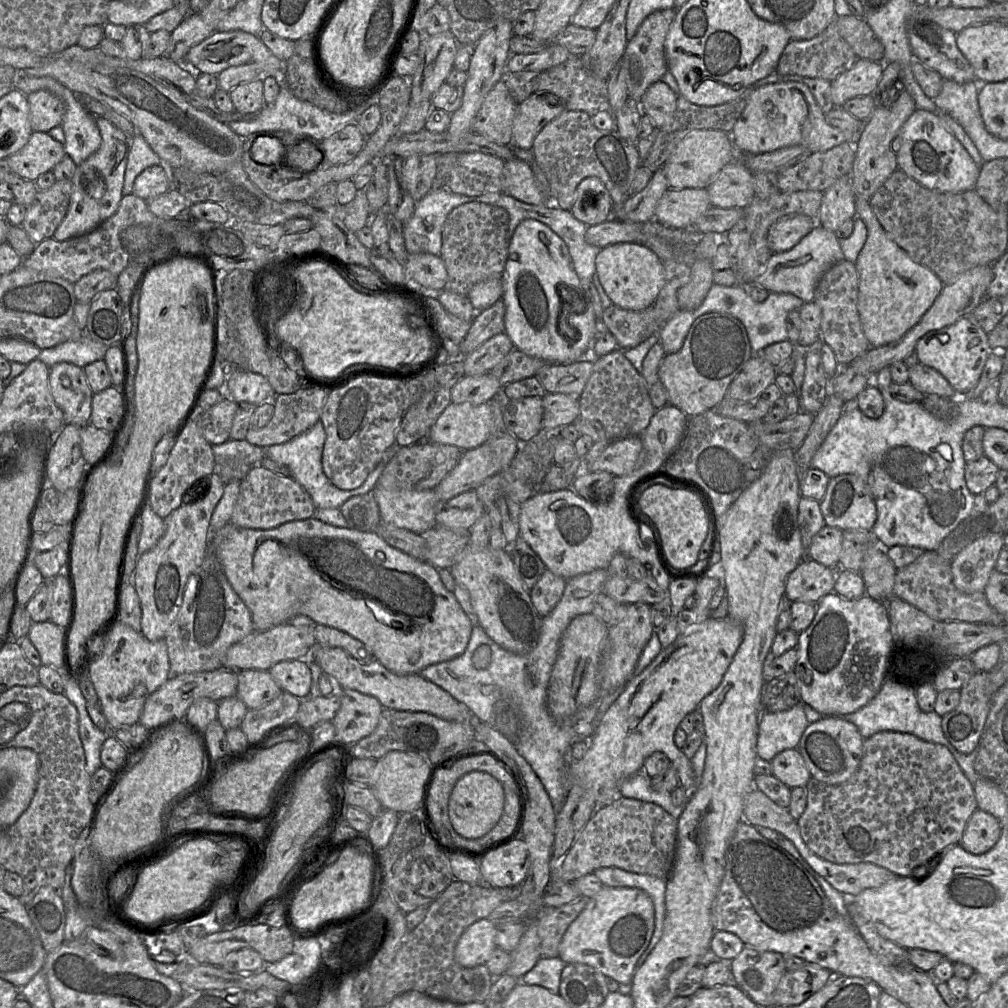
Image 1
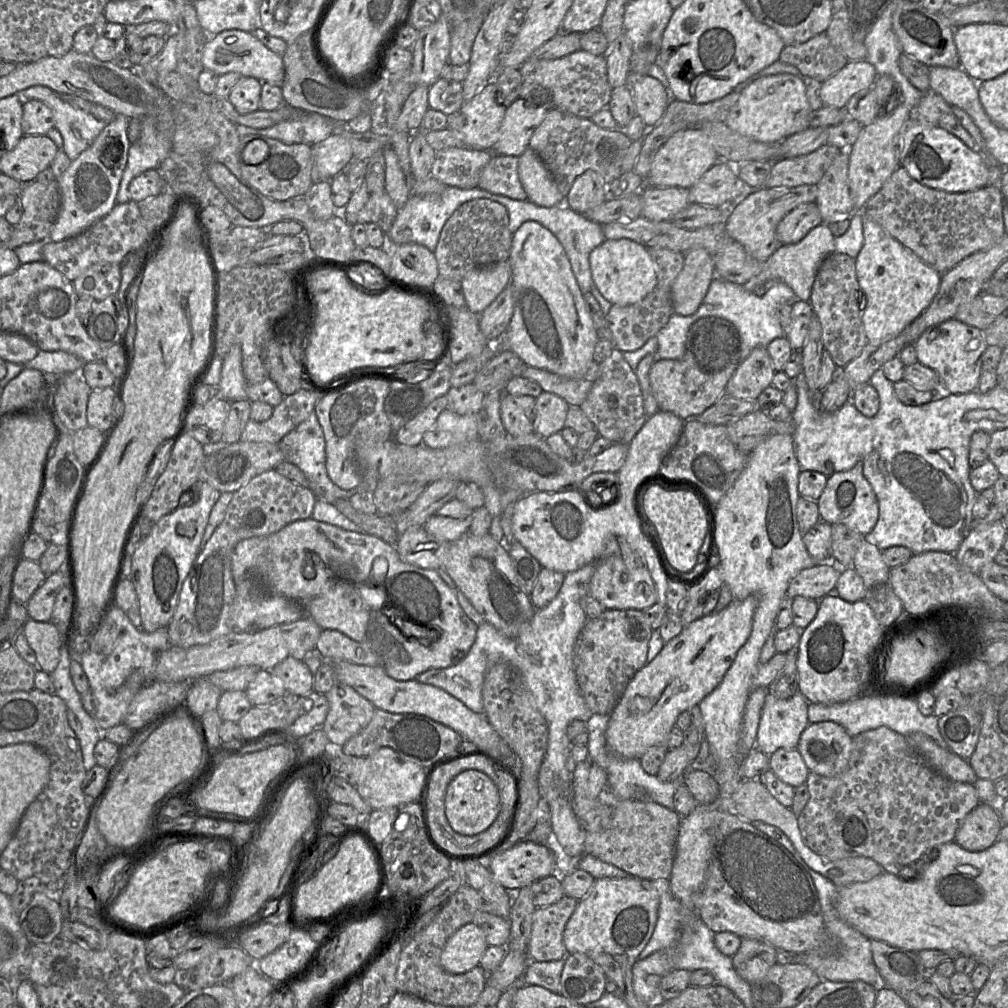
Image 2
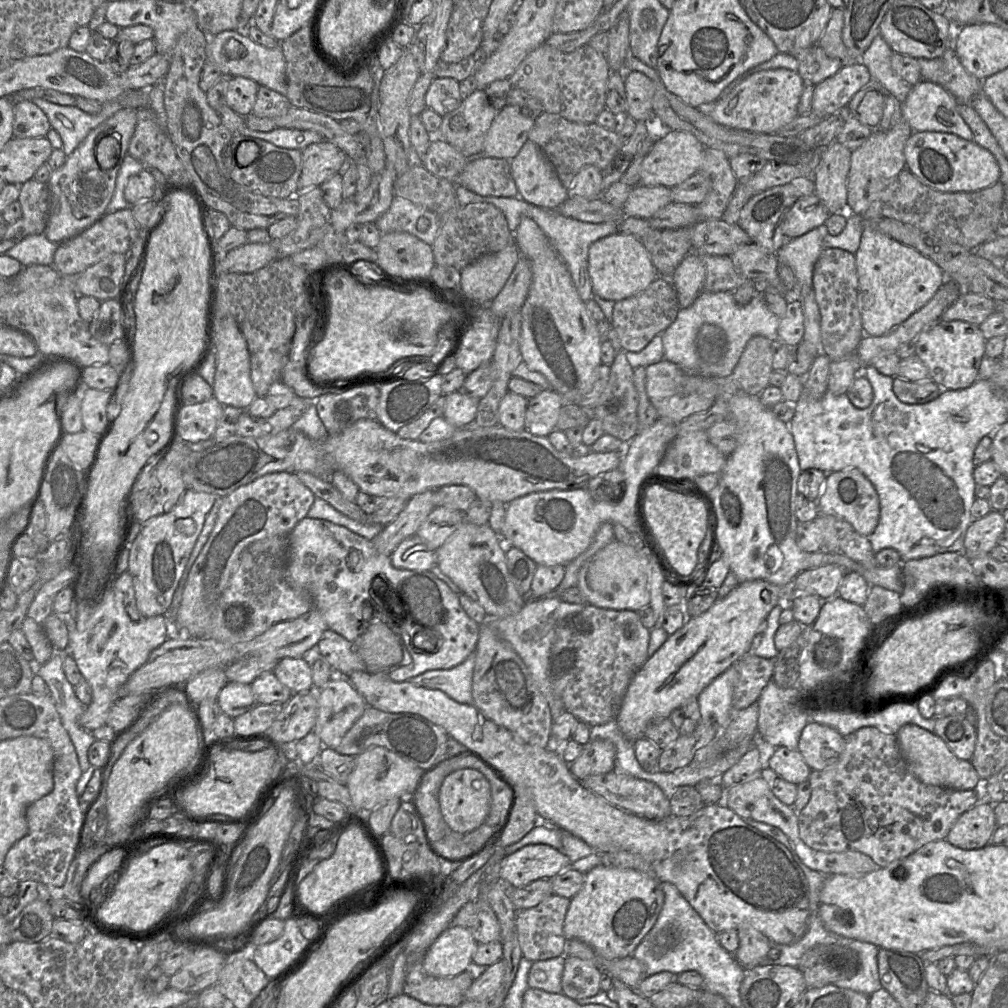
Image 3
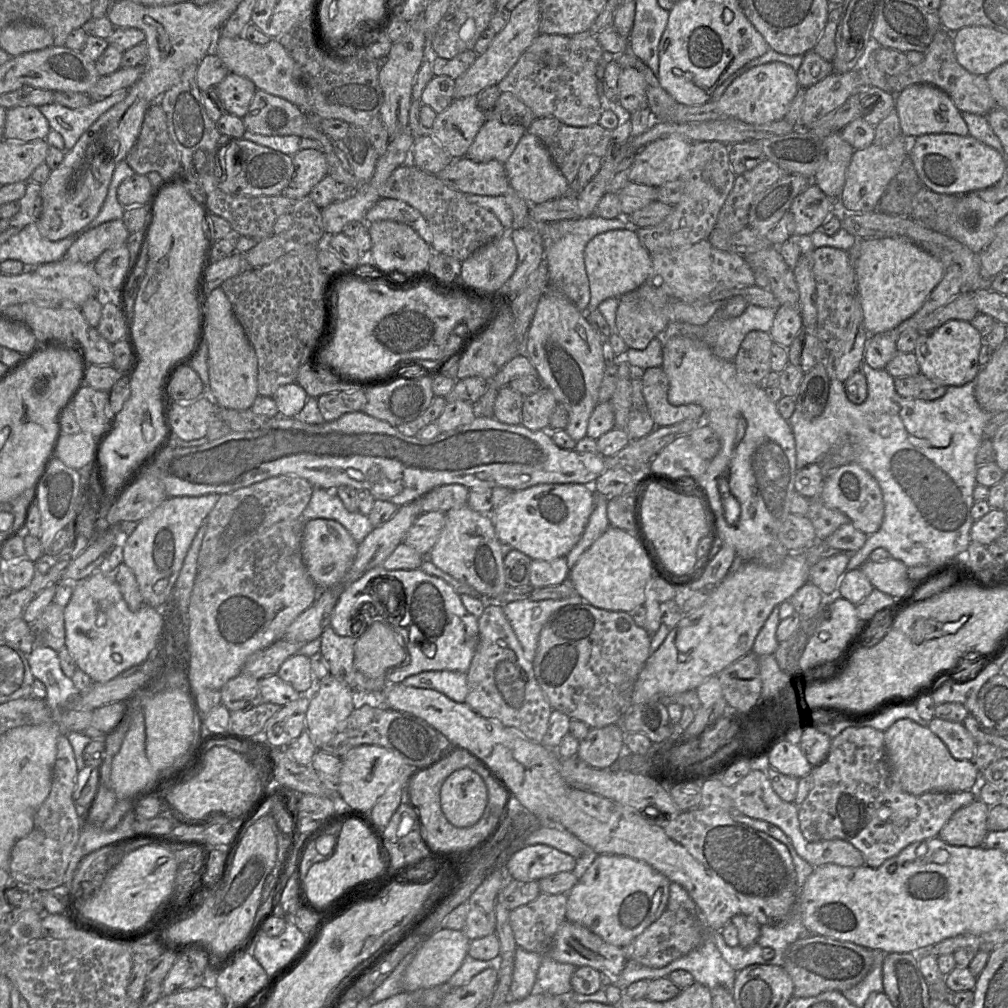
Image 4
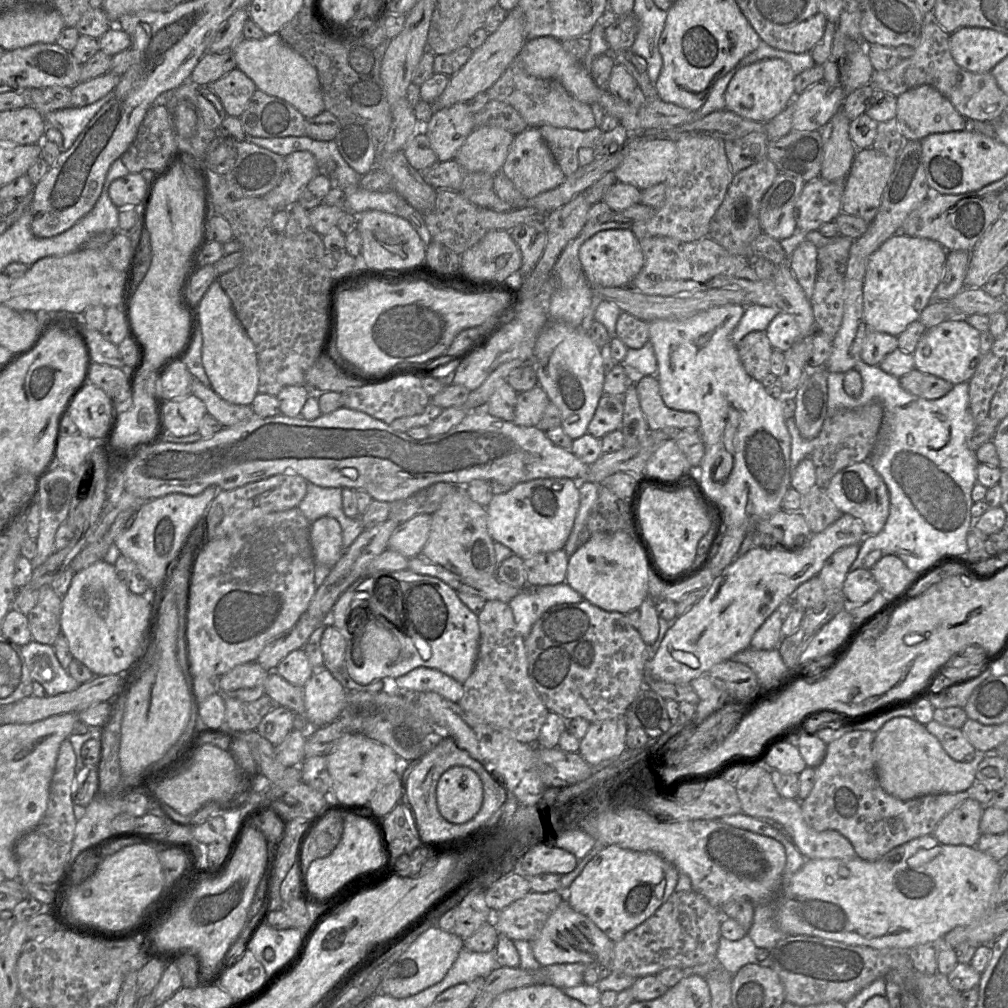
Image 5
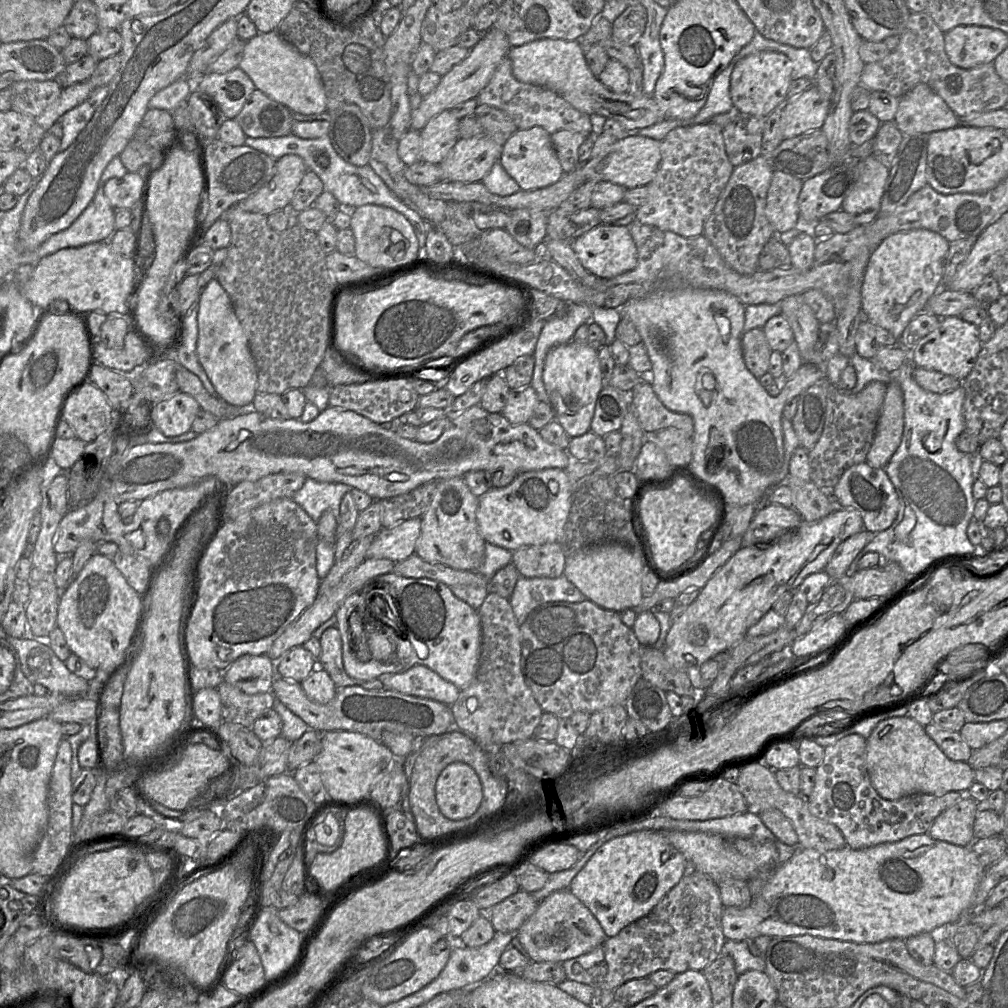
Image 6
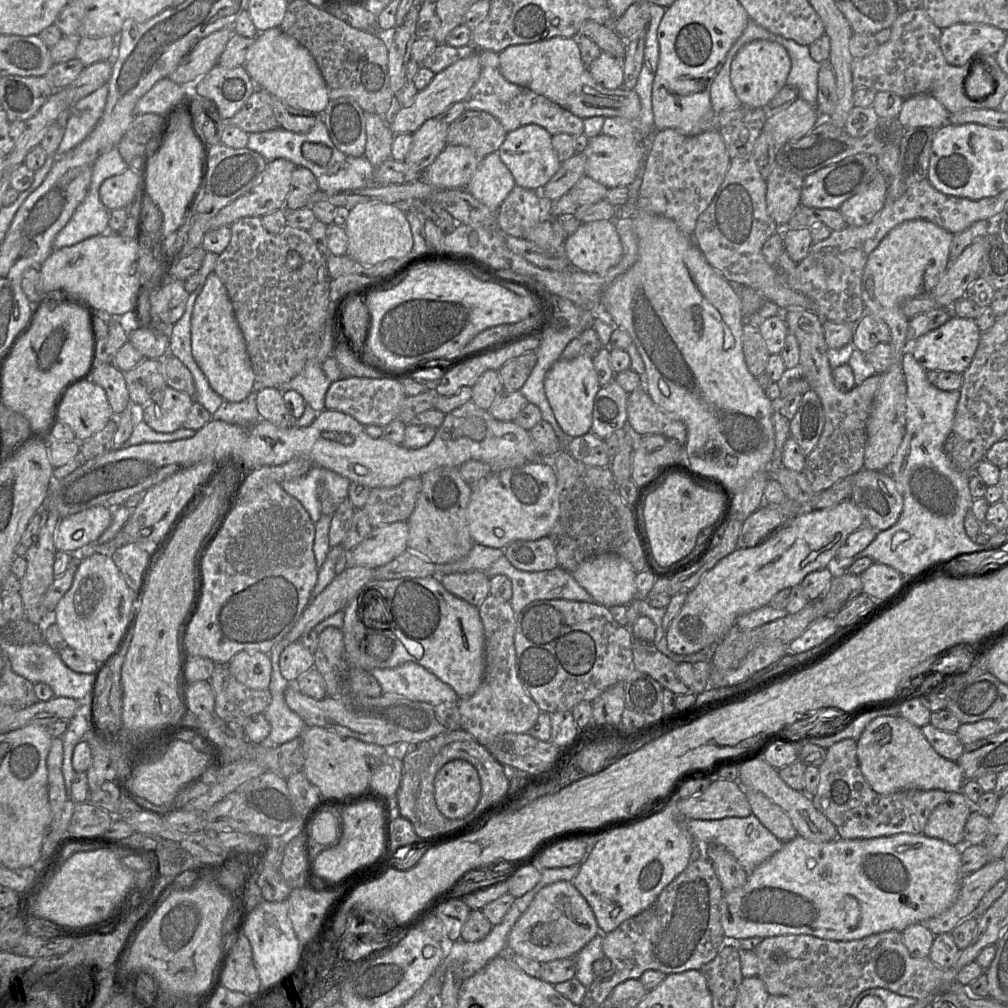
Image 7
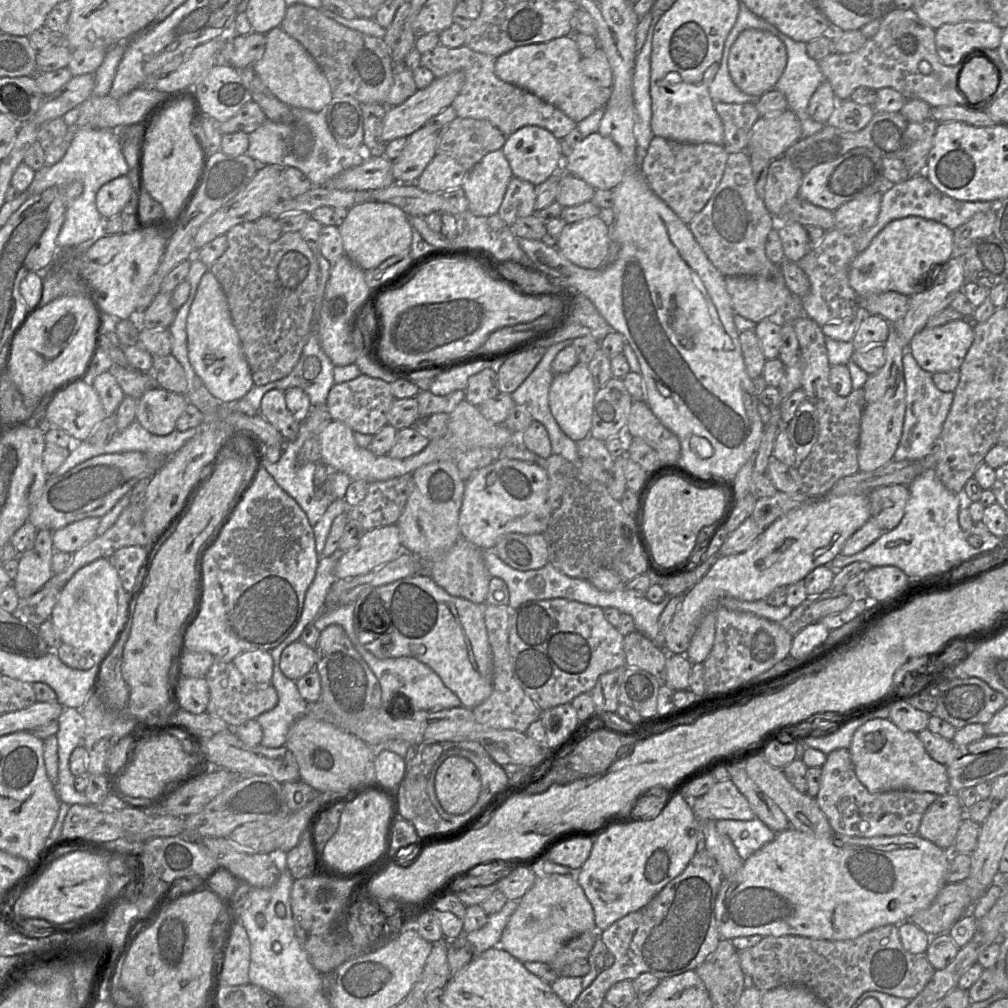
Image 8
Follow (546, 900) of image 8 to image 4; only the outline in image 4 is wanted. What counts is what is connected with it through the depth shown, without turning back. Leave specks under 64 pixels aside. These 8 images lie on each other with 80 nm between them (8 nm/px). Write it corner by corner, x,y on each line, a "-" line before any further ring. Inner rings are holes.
565,920
560,924
556,932
554,944
551,950
549,951
547,956
542,957
549,957
557,962
569,963
576,967
589,966
598,971
605,972
606,974
608,974
609,977
620,975
620,973
625,968
628,961
622,948
616,947
614,945
605,942
602,938
592,933
584,926
569,922
568,920

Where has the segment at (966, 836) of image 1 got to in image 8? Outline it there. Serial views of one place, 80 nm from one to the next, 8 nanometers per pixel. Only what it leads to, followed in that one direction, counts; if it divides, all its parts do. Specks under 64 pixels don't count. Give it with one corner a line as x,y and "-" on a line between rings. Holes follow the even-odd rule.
958,793
939,795
925,811
918,835
944,850
952,851
965,811

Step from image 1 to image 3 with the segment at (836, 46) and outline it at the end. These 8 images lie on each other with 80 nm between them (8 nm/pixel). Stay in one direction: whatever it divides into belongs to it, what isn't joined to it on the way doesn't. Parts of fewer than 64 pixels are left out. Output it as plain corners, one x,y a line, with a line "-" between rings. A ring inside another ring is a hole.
818,44
790,55
798,60
801,78
815,85
836,74
843,66
841,60
829,57

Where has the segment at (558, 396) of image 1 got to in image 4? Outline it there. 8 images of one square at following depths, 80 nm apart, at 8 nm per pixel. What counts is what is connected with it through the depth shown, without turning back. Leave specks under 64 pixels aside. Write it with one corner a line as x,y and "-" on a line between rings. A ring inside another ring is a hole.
544,386
538,392
525,396
521,425
531,431
548,430
550,416
557,404
551,390

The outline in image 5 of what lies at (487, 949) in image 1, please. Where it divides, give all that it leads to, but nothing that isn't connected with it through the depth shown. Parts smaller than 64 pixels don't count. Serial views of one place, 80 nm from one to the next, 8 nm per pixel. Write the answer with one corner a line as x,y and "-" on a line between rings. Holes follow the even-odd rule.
438,927
429,928
418,936
389,968
379,985
380,993
401,999
439,983
463,948
465,948
464,939
454,932
446,932

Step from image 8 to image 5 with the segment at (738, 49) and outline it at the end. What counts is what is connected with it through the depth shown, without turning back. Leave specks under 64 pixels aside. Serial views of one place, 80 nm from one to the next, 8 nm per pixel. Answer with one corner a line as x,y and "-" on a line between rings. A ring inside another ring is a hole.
763,59
736,72
725,92
725,109
746,119
765,122
777,116
789,105
795,95
795,73
791,65
780,59

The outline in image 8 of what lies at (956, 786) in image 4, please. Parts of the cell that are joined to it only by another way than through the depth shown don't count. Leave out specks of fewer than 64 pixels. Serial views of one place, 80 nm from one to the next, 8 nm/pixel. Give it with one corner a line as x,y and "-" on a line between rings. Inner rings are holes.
876,718
861,725
849,752
857,778
870,793
910,790
939,796
952,792
947,767
930,757
916,733
901,730
889,719

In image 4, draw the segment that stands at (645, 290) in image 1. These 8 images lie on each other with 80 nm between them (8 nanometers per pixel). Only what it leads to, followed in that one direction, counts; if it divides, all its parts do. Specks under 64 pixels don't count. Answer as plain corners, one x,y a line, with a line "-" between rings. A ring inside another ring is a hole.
635,228
611,230
593,237
584,249
584,263
590,286
586,313
597,309
608,298
619,298
642,286
651,273
650,253
641,244

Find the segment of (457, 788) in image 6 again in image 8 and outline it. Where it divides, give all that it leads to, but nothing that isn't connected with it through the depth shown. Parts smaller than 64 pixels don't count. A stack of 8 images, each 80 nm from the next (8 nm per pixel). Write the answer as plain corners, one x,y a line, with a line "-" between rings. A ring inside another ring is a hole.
462,756
448,757
437,770
436,799
448,814
461,815
469,811
477,802
480,790
477,767

